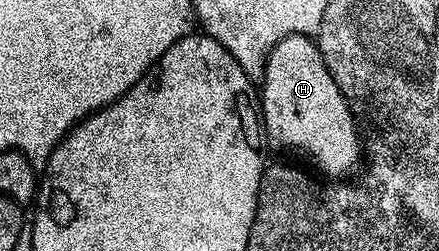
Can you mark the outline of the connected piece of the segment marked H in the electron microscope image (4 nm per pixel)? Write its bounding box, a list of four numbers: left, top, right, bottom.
[260,34,358,174]

